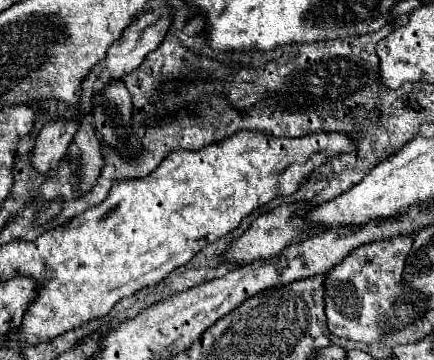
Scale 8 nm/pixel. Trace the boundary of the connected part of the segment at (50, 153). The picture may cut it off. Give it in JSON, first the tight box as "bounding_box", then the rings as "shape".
{"bounding_box":[32,119,80,173],"shape":[[[56,119],[48,121],[34,141],[32,163],[38,171],[48,173],[68,151],[80,123],[76,119]]]}

